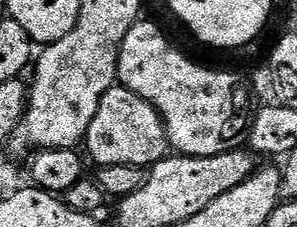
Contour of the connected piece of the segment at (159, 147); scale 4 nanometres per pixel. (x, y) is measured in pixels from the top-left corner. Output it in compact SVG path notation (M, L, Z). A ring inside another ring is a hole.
M115 85L107 89L107 93L103 93L103 101L99 101L99 113L95 113L87 129L83 147L87 155L89 150L88 158L93 158L98 168L135 165L148 169L166 158L170 150L169 138L161 115L143 97L120 85Z

